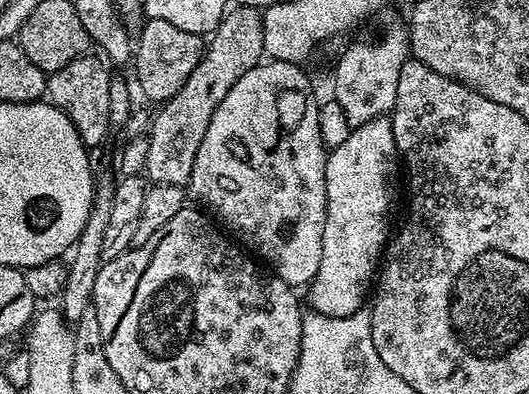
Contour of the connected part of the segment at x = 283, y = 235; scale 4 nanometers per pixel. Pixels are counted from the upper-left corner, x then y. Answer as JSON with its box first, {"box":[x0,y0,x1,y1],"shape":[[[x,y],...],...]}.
{"box":[188,60,328,286],"shape":[[[287,60],[263,62],[257,64],[252,70],[248,70],[248,74],[244,74],[244,78],[240,78],[240,82],[236,82],[236,86],[232,86],[232,90],[228,90],[224,102],[220,102],[220,106],[216,106],[216,112],[212,114],[212,122],[208,122],[208,130],[204,130],[204,142],[200,142],[200,150],[196,150],[196,162],[192,162],[192,174],[188,185],[189,195],[191,197],[194,195],[199,200],[199,202],[197,201],[199,205],[207,204],[207,206],[202,206],[213,213],[217,223],[227,233],[235,232],[238,235],[239,241],[237,240],[237,243],[239,245],[249,249],[259,261],[267,260],[274,267],[272,269],[273,275],[278,276],[285,284],[291,286],[309,285],[314,275],[320,270],[320,258],[324,246],[324,222],[326,221],[326,158],[328,149],[326,143],[320,138],[318,104],[310,97],[310,80],[300,69],[298,64],[290,64]]]}

